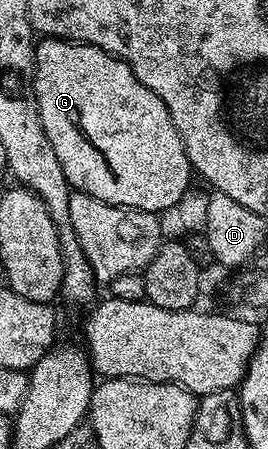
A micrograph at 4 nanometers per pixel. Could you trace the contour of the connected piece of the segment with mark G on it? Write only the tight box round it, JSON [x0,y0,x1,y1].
[34,37,194,214]

